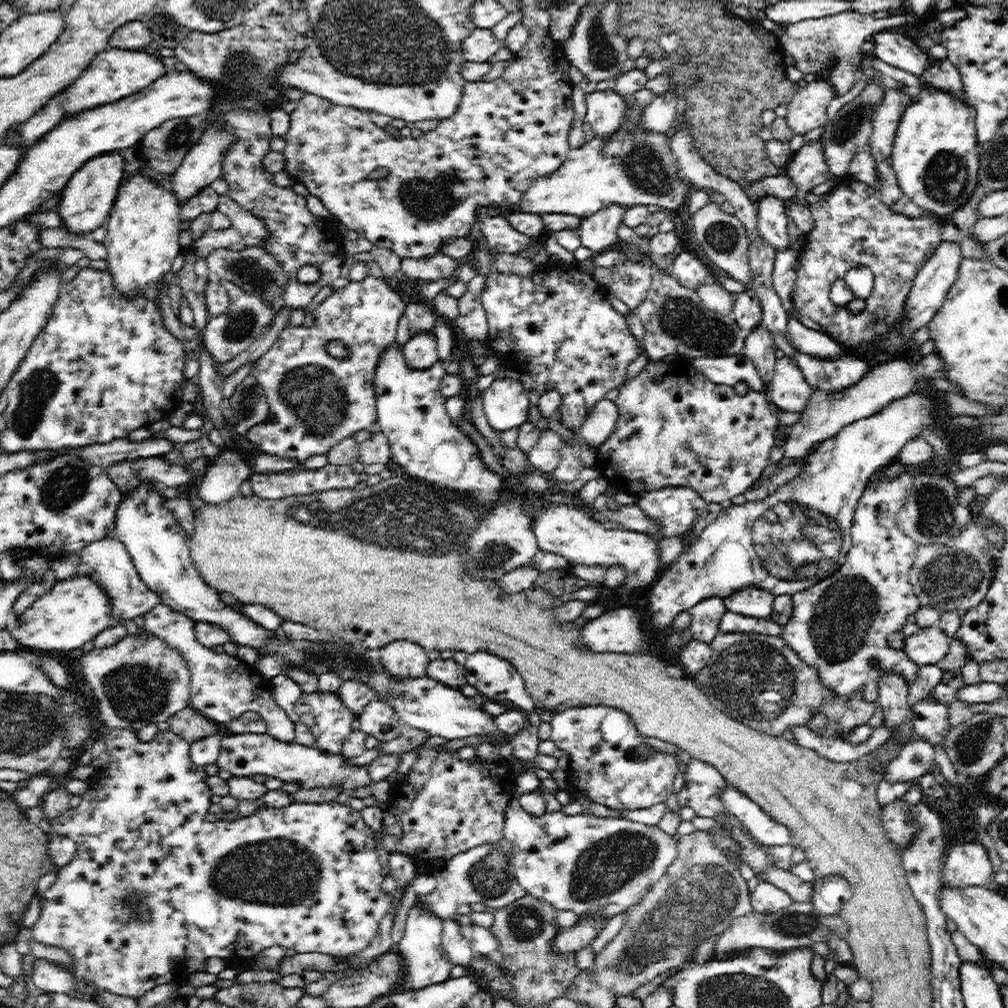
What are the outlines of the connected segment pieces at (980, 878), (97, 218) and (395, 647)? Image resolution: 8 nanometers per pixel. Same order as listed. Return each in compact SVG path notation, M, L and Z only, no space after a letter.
M980 841L955 844L946 850L941 866L941 882L948 886L986 886L994 868Z
M112 151L88 160L80 170L76 170L63 188L63 198L58 210L63 221L61 228L68 233L90 236L96 228L104 225L112 206L115 205L116 194L123 184L124 166L126 160L120 156L120 152Z
M398 640L380 649L380 661L396 679L426 676L430 658L420 643Z

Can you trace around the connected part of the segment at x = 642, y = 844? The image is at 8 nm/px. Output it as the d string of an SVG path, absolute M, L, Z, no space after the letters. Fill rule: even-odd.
M518 798L510 800L504 817L504 839L513 850L509 858L510 872L528 895L547 902L557 911L568 910L581 916L593 914L604 920L623 914L648 894L648 890L666 874L677 855L674 836L666 834L657 825L648 826L624 817L570 816L561 810L534 816L522 809Z

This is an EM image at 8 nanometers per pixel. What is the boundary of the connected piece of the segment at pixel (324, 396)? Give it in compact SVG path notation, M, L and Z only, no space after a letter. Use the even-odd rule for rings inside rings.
M368 275L360 282L352 282L333 292L326 300L309 312L299 326L284 327L277 341L256 361L252 377L256 377L266 395L270 414L264 422L248 428L244 437L258 452L288 458L304 463L310 456L325 454L337 442L359 430L370 428L376 420L375 374L380 354L396 342L398 320L406 310L406 300L386 278ZM339 341L347 346L348 354L342 358L332 357L327 347L330 342Z

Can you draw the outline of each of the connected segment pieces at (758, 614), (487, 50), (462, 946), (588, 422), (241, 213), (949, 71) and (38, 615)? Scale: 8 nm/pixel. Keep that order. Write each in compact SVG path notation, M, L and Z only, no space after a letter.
M761 588L738 590L726 599L727 610L750 618L768 618L772 614L775 596Z
M474 29L462 43L464 62L487 62L503 46L490 29Z
M443 919L442 946L450 962L469 969L474 957L468 939L461 933L461 925L454 919Z
M609 399L599 400L588 413L586 420L582 423L579 433L588 445L599 447L604 444L612 434L619 413L614 401Z
M228 194L219 195L216 210L228 216L232 226L239 232L247 246L262 247L266 244L269 232L265 229L264 223L238 202L232 200Z
M947 59L933 60L927 72L920 78L928 89L952 94L958 100L966 100L962 78L958 68Z
M79 575L73 579L59 581L44 596L36 599L23 613L16 615L14 610L8 615L8 623L5 627L10 637L22 646L22 649L34 652L47 652L62 655L84 643L92 641L96 634L101 634L108 628L117 626L119 623L111 615L110 597L89 576Z

